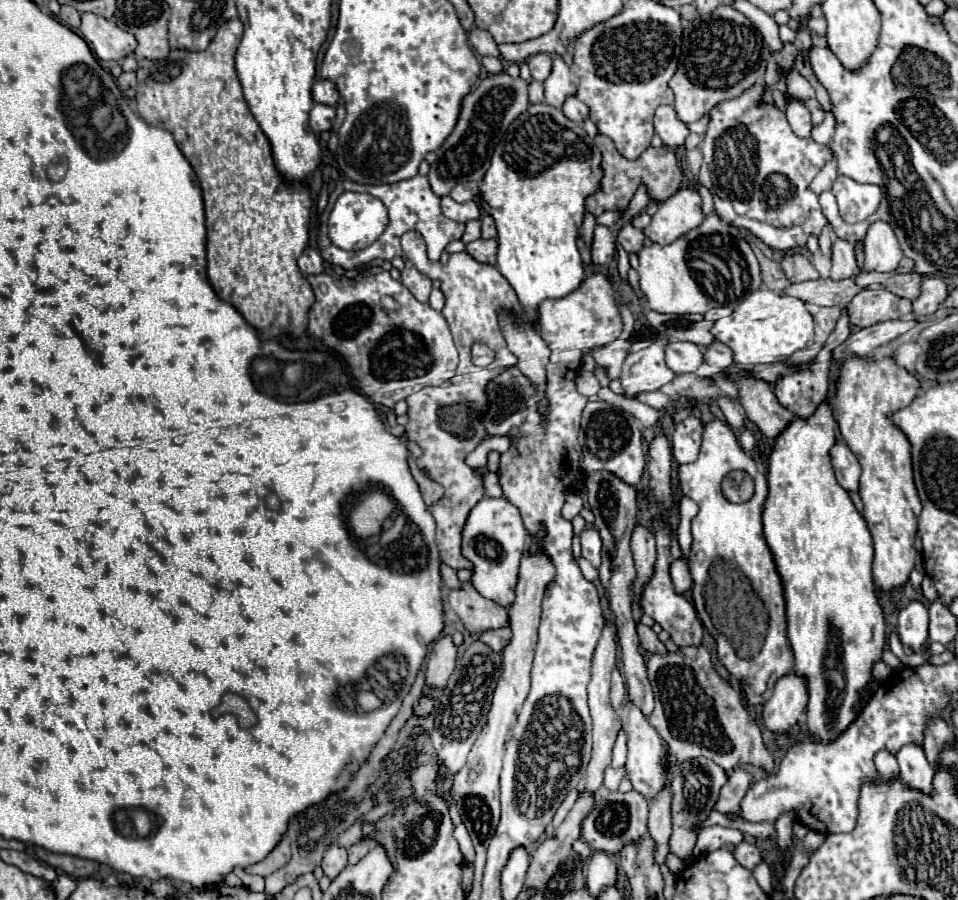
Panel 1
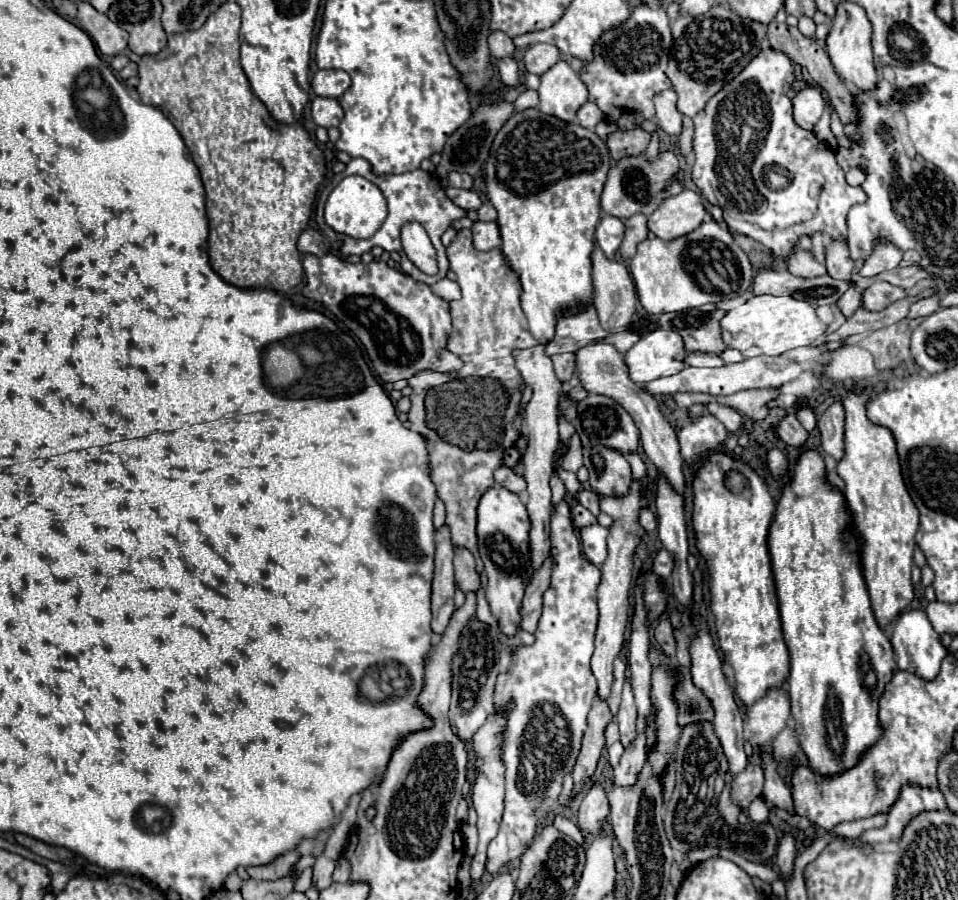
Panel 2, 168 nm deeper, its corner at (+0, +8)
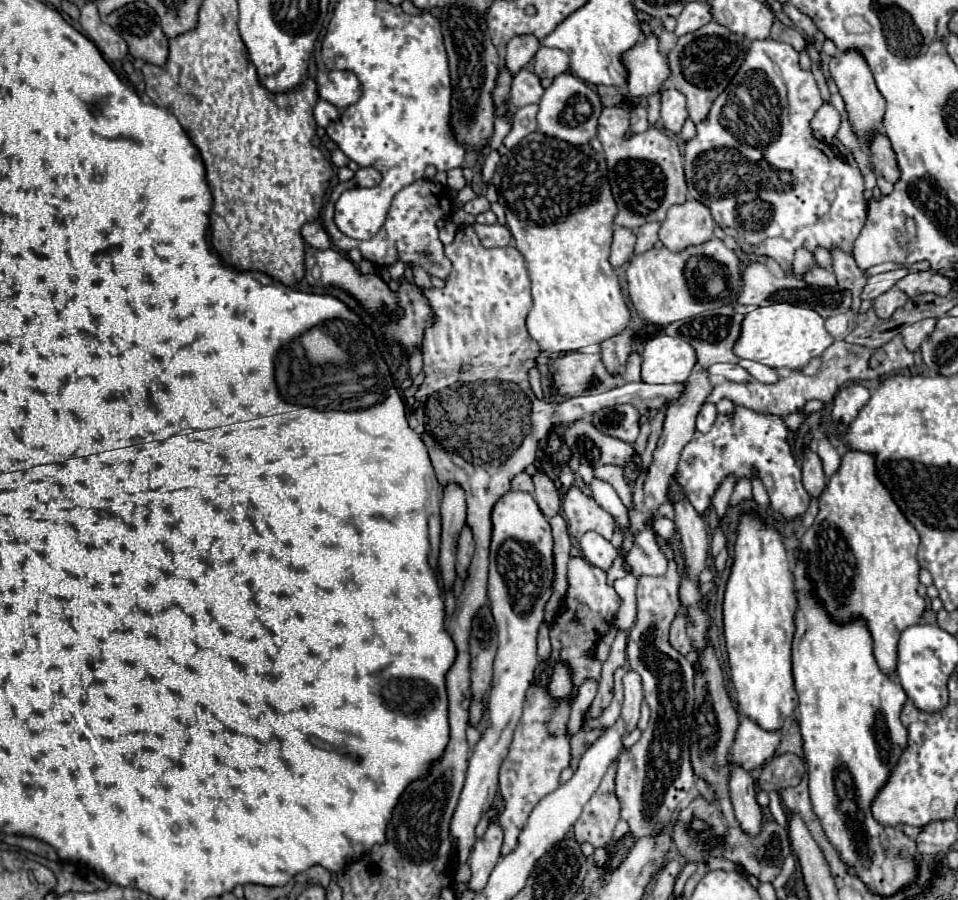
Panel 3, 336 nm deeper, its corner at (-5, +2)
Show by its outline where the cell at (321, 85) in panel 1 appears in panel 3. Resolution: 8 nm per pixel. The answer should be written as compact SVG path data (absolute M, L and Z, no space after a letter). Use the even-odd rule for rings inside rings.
M330 71L328 81L318 89L320 97L338 109L346 109L356 103L362 95L362 85L358 77L350 71Z

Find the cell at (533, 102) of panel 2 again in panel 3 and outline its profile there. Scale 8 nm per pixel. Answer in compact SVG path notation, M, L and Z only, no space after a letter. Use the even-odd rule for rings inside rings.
M526 105L526 107L516 109L516 113L512 117L512 129L510 129L510 133L506 135L506 139L504 139L502 147L500 147L500 153L502 155L506 151L510 151L516 143L520 143L526 135L530 135L530 133L536 131L536 127L538 127L534 123L536 113L538 113L538 105Z

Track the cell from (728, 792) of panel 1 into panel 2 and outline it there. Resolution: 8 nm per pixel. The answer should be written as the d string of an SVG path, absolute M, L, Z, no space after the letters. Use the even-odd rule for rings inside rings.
M749 761L747 767L733 777L731 799L741 811L747 811L749 803L757 799L761 791L763 791L763 767L759 761Z

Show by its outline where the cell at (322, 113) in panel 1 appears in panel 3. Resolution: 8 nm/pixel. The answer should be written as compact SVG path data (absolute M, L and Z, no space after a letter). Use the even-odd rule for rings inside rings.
M318 101L316 109L314 109L314 119L316 119L316 125L318 127L324 127L326 129L338 117L340 117L340 111L334 105L330 105L328 101Z

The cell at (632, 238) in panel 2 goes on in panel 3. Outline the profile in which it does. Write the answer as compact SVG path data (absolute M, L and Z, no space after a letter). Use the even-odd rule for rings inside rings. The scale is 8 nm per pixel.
M646 223L646 227L640 227L636 231L638 235L638 243L636 243L636 255L648 251L654 247L654 243L658 241L658 229L660 229L660 223Z

